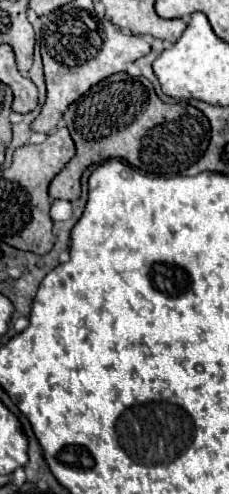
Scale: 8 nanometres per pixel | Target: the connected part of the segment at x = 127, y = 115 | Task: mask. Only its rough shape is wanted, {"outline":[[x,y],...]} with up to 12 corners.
{"outline":[[115,73],[63,115],[75,157],[51,181],[75,201],[95,161],[147,175],[209,171],[211,127],[151,81]]}

